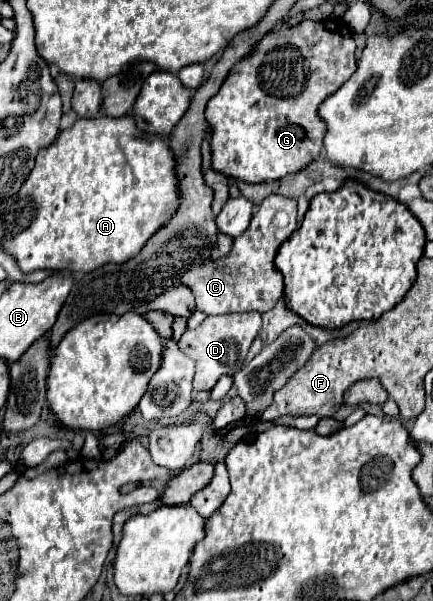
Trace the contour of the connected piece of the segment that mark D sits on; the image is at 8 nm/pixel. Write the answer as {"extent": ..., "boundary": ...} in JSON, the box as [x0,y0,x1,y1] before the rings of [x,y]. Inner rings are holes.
{"extent":[178,312,262,392],"boundary":[[[248,312],[248,314],[224,314],[224,316],[208,316],[206,322],[202,322],[194,330],[186,330],[182,338],[178,340],[178,348],[196,362],[196,374],[194,374],[194,390],[198,392],[210,392],[220,376],[230,374],[234,376],[236,370],[244,366],[246,354],[254,338],[258,336],[262,328],[262,314]]]}

